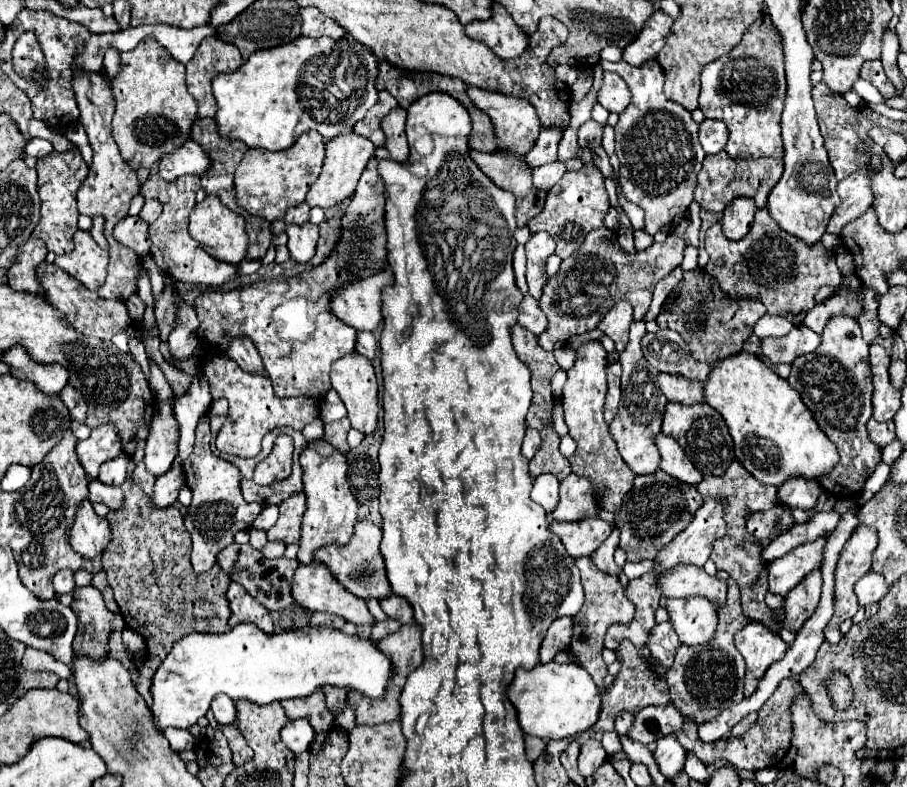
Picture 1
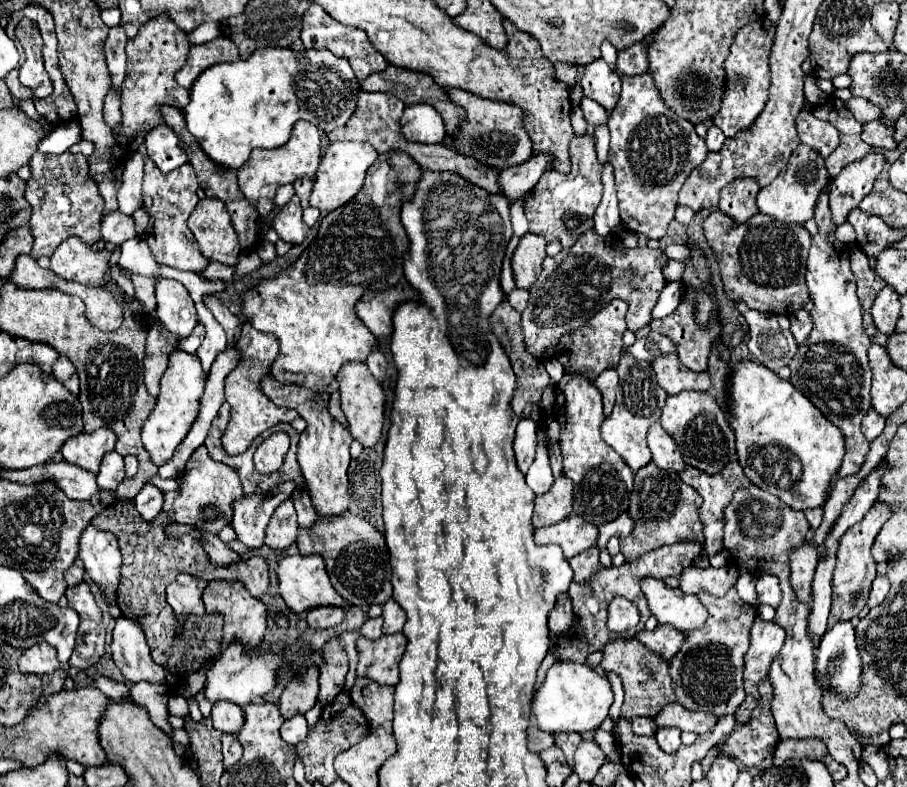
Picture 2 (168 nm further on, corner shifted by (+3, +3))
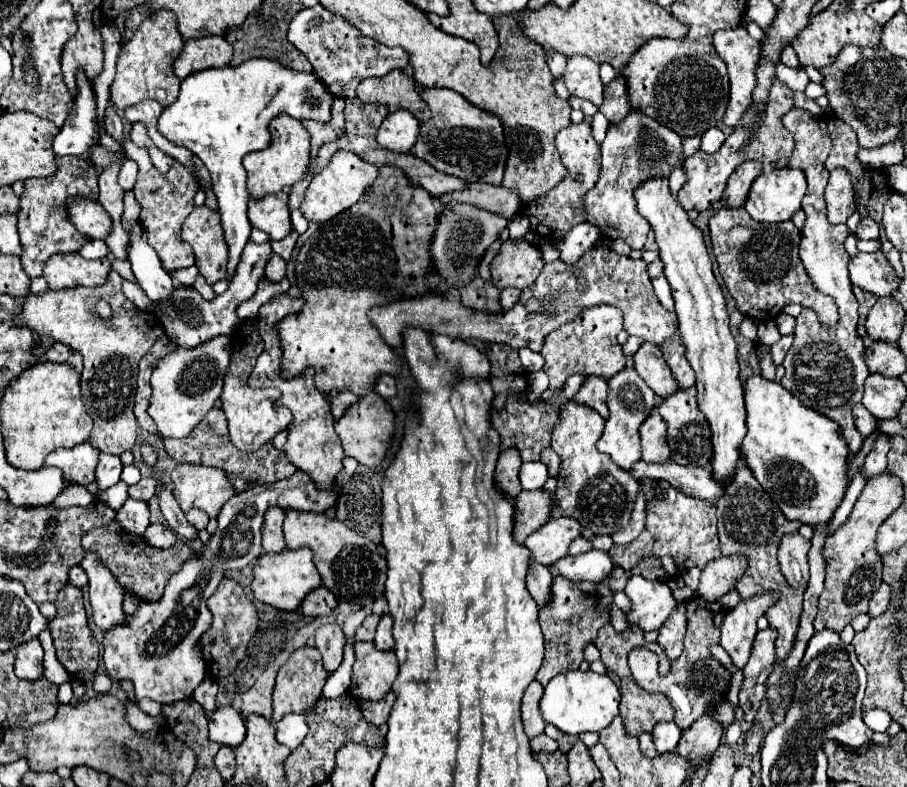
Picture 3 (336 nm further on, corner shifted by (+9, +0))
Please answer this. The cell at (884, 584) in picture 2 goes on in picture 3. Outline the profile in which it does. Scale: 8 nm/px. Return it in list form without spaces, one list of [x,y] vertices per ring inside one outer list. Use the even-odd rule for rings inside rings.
[[[883,583],[879,587],[879,591],[873,595],[871,603],[869,603],[869,617],[879,617],[887,611],[889,607],[889,601],[891,601],[891,587],[887,583]]]

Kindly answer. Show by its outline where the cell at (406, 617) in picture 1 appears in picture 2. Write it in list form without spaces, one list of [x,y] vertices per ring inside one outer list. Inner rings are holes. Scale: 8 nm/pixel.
[[[389,598],[383,604],[383,620],[385,620],[383,634],[395,634],[395,632],[401,632],[403,630],[405,612],[403,612],[403,608],[393,598]]]

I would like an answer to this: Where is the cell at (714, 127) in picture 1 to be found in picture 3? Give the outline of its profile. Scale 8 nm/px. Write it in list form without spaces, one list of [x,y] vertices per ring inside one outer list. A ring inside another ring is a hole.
[[[713,127],[713,129],[707,129],[705,131],[705,135],[701,137],[701,151],[705,151],[705,153],[715,153],[723,143],[725,143],[725,133],[721,131],[721,129],[717,129],[717,127]]]

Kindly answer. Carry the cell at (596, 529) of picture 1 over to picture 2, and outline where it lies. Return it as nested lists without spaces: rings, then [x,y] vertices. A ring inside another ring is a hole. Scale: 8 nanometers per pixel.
[[[571,514],[569,518],[557,522],[555,526],[543,526],[535,530],[537,544],[557,544],[561,546],[565,558],[573,558],[597,542],[597,526],[587,524],[581,516]]]

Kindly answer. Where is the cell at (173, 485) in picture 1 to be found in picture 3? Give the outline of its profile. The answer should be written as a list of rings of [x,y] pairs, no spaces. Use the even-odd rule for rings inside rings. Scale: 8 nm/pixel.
[[[127,499],[115,517],[117,525],[133,535],[143,535],[149,525],[149,507],[145,501]]]

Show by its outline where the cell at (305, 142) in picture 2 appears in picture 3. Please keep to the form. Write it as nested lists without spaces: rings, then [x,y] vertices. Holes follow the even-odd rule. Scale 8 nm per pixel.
[[[277,115],[277,119],[269,123],[269,127],[273,129],[269,147],[243,157],[243,167],[247,171],[247,191],[255,199],[261,199],[269,193],[279,193],[285,185],[297,183],[299,179],[303,179],[309,165],[309,133],[301,125],[301,121],[289,115]]]

